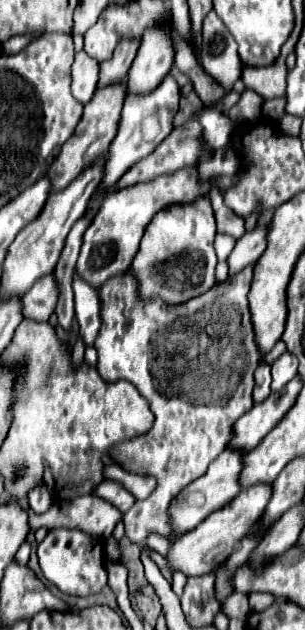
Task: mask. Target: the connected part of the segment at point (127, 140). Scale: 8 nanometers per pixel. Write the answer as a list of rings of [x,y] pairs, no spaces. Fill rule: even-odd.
[[[167,75],[165,83],[161,83],[149,95],[129,95],[129,97],[126,97],[121,111],[121,121],[119,121],[117,135],[113,137],[113,143],[107,149],[103,179],[97,185],[89,203],[101,199],[109,189],[113,189],[129,167],[133,167],[137,161],[147,157],[167,137],[167,133],[173,129],[173,117],[179,109],[179,100],[180,88],[171,75]]]

